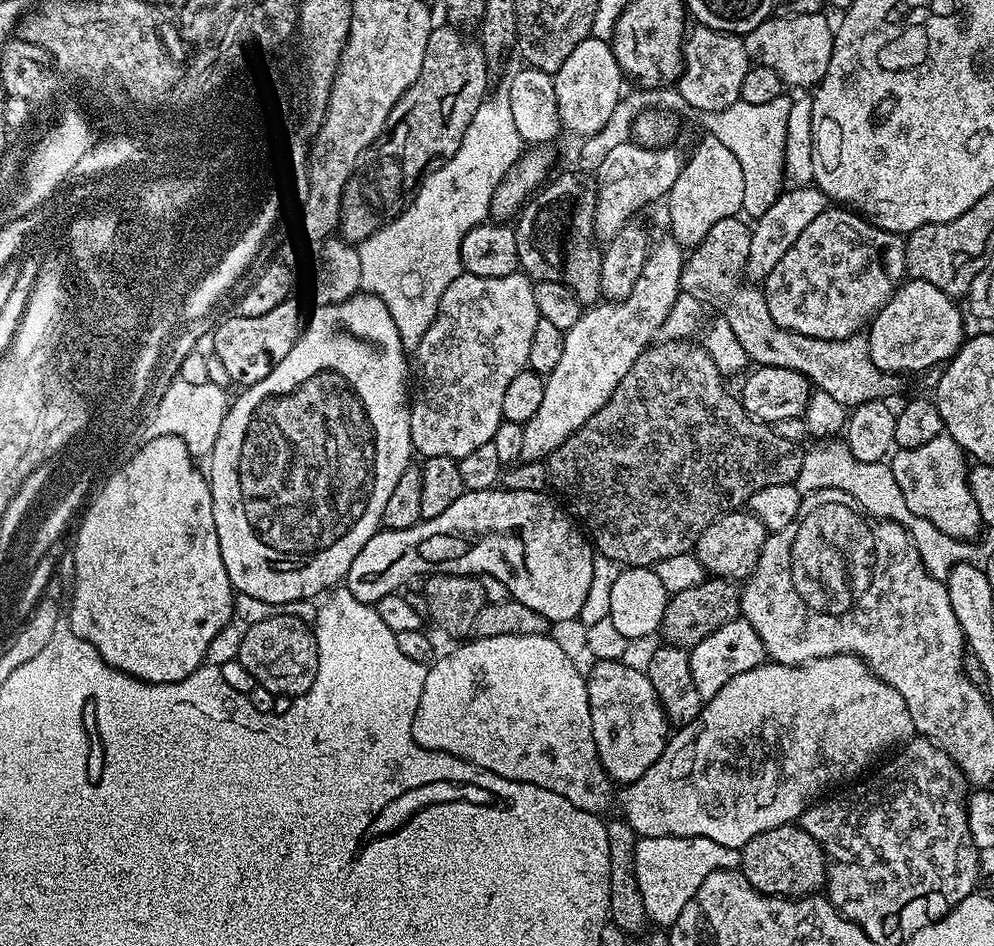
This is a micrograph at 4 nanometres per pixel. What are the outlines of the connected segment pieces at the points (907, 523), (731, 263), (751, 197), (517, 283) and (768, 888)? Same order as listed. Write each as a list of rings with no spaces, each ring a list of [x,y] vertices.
[[[820,438],[815,443],[812,449],[809,447],[805,451],[802,470],[798,470],[795,485],[800,493],[842,490],[850,494],[850,498],[854,498],[869,516],[900,524],[911,536],[925,570],[936,580],[947,578],[956,564],[973,559],[971,543],[956,540],[950,534],[938,530],[938,526],[926,522],[926,518],[918,518],[908,509],[906,498],[902,498],[902,490],[898,490],[898,482],[894,482],[894,474],[887,463],[858,462],[858,458],[850,454],[847,443],[840,438]]]
[[[739,215],[715,223],[700,244],[687,253],[680,275],[681,292],[690,294],[708,306],[724,304],[722,318],[734,330],[739,345],[753,365],[778,366],[801,372],[819,391],[825,392],[848,410],[871,400],[892,398],[888,396],[899,390],[901,377],[895,372],[883,372],[874,366],[865,335],[848,336],[845,340],[827,340],[786,330],[778,326],[774,318],[770,318],[770,306],[766,306],[766,298],[759,287],[748,283],[740,288],[740,275],[743,277],[746,272],[751,237],[749,221]]]
[[[787,95],[774,98],[771,102],[746,102],[745,100],[735,100],[726,110],[715,113],[711,117],[712,128],[711,135],[718,138],[718,141],[731,151],[736,158],[744,177],[744,195],[741,211],[751,219],[757,220],[774,204],[777,198],[784,190],[784,178],[786,171],[784,159],[786,158],[786,140],[787,140],[787,118],[790,116],[790,110],[793,101]]]
[[[523,271],[502,278],[482,278],[464,272],[450,282],[436,307],[432,325],[414,349],[414,364],[420,367],[420,385],[417,388],[415,385],[410,400],[410,438],[421,457],[445,456],[459,462],[466,454],[478,450],[478,446],[493,443],[495,431],[504,420],[502,398],[506,398],[506,386],[528,368],[530,341],[540,319],[533,281]]]
[[[793,822],[750,838],[750,842],[740,849],[739,871],[759,892],[799,898],[819,893],[825,887],[826,857],[819,842],[806,834],[799,823]]]

